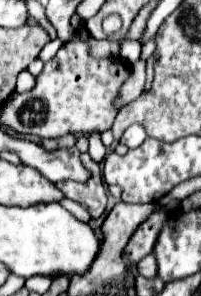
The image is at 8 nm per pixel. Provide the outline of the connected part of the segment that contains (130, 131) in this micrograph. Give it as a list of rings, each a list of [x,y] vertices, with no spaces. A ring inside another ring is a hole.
[[[130,125],[130,127],[124,131],[120,143],[124,143],[126,147],[132,149],[132,147],[138,147],[144,139],[146,139],[146,131],[144,131],[144,127],[140,127],[140,125]]]

